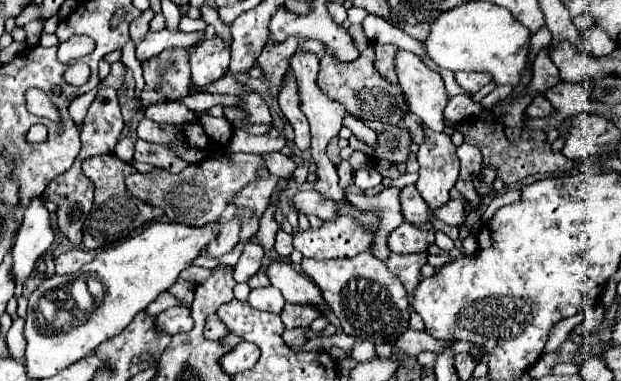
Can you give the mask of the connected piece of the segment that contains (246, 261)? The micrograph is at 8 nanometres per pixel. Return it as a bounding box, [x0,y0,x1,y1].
[234,242,264,282]

